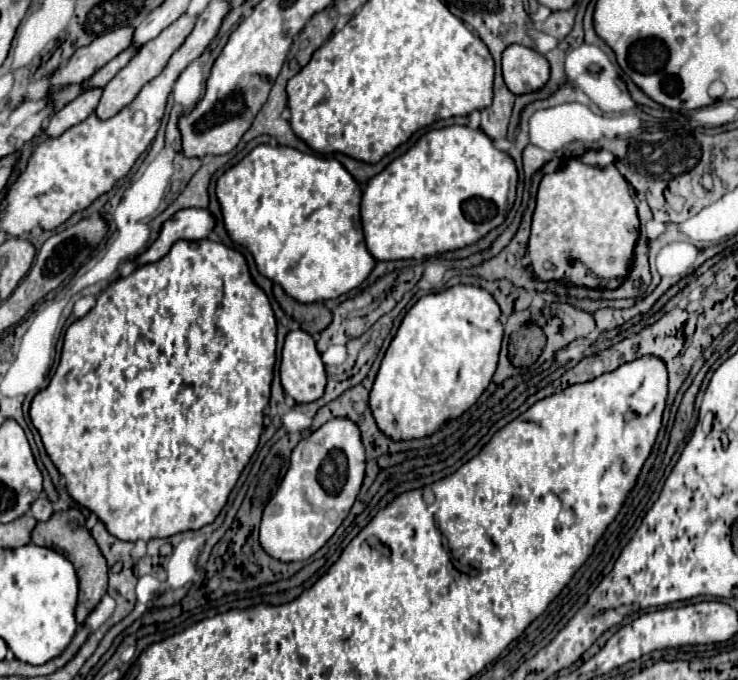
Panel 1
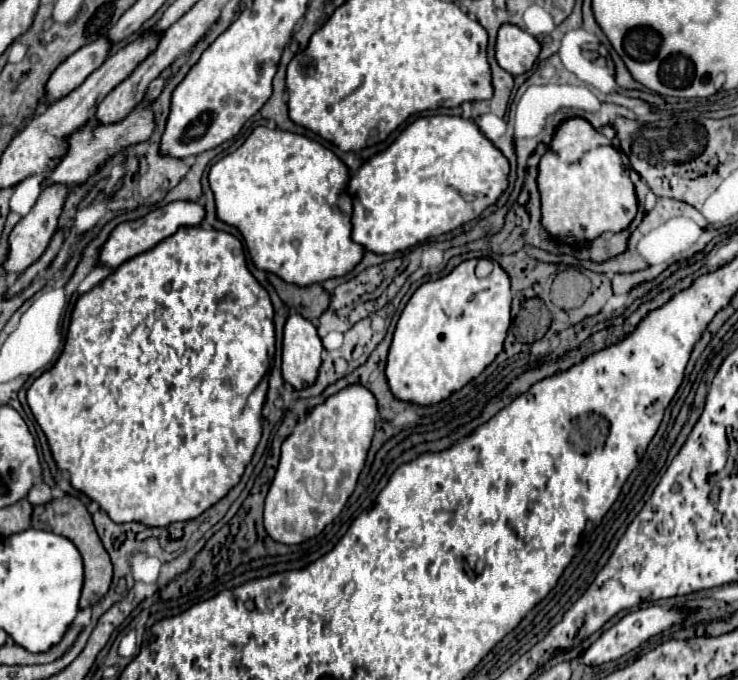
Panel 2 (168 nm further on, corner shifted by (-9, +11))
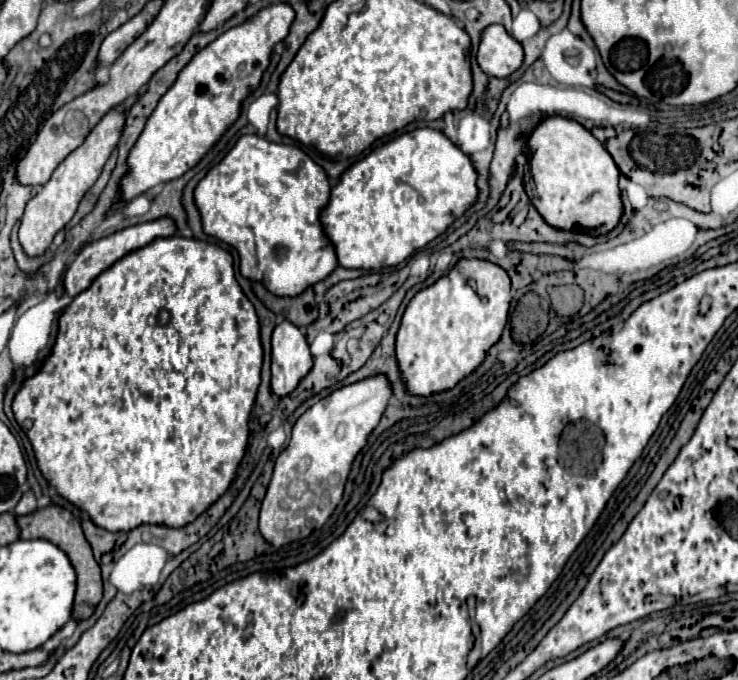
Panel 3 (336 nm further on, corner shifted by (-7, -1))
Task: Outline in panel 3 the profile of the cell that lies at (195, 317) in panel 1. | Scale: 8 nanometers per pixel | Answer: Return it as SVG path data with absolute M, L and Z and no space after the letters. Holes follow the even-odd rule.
M156 238L134 252L128 252L124 258L104 270L84 292L80 292L64 308L58 318L58 334L52 352L42 362L40 370L22 382L20 390L14 396L12 412L34 448L42 476L56 488L62 498L84 510L96 526L110 532L128 532L132 528L138 528L140 524L166 524L172 528L180 528L196 520L228 490L236 468L246 452L248 416L260 384L260 368L262 344L258 316L234 278L230 252L216 244L206 244L194 238ZM160 312L170 314L168 324L158 324Z

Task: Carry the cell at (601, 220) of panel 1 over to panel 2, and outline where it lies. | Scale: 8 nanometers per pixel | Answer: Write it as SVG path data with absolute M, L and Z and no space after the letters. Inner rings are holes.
M570 118L556 130L554 142L550 144L548 154L540 160L538 170L538 188L542 196L542 226L554 240L570 244L574 248L584 248L584 242L592 242L602 232L626 230L638 212L638 198L630 180L628 156L612 146L612 142L604 138L598 130L594 130L584 118Z

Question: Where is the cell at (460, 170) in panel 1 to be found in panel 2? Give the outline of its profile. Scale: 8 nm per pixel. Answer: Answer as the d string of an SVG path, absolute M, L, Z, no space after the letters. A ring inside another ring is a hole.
M422 116L422 118L416 118L398 136L398 140L386 152L376 154L368 162L364 162L364 166L350 178L348 192L350 192L352 202L354 202L354 212L352 212L352 224L354 224L352 240L358 242L358 244L362 244L370 252L376 252L376 254L394 254L394 252L400 252L400 250L408 250L408 248L412 248L412 246L416 246L420 242L426 242L428 238L438 238L438 236L442 236L446 232L452 232L452 230L460 228L462 224L466 224L470 220L480 218L480 214L486 208L494 206L498 202L498 198L508 188L508 174L510 174L510 162L508 162L508 158L486 136L482 136L482 130L478 128L478 124L474 120L466 120L462 116Z

